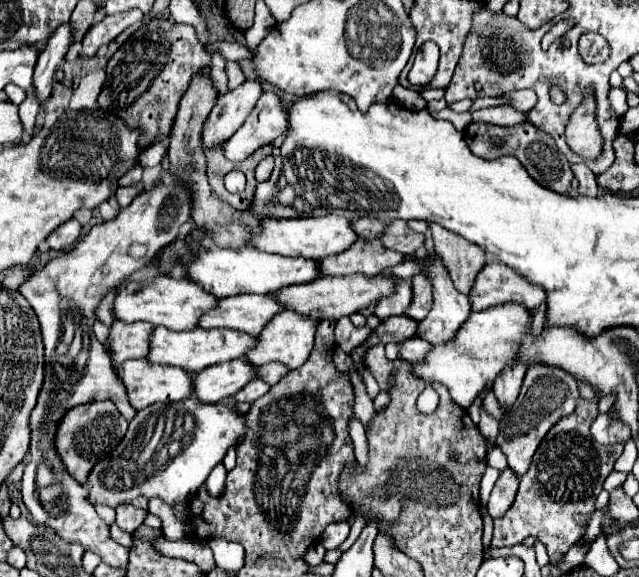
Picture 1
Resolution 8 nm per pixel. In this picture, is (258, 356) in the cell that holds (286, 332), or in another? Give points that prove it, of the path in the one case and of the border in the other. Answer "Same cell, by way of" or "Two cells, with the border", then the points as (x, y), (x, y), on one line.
Same cell, by way of (270, 347)

